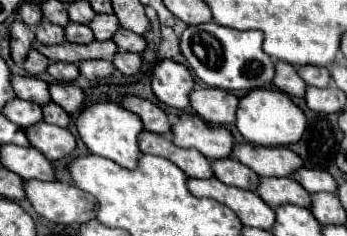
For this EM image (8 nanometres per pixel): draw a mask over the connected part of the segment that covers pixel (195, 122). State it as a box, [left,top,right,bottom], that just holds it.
[171,113,233,159]

